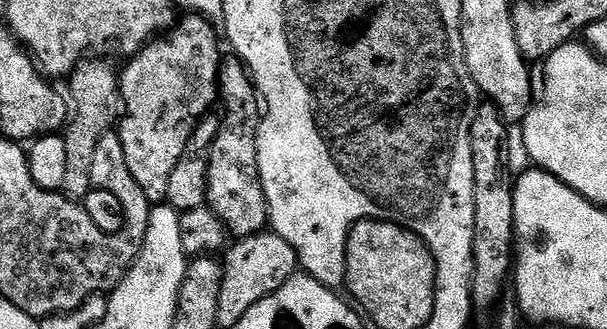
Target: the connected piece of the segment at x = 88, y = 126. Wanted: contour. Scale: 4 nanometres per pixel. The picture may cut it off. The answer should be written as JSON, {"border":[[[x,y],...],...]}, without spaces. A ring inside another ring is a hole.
{"border":[[[82,58],[73,74],[68,76],[69,83],[69,116],[65,119],[63,138],[67,147],[67,173],[63,176],[60,190],[70,199],[84,200],[91,189],[89,174],[91,173],[91,156],[95,153],[95,145],[99,137],[107,130],[105,123],[109,119],[109,106],[119,95],[119,71],[101,59]]]}

